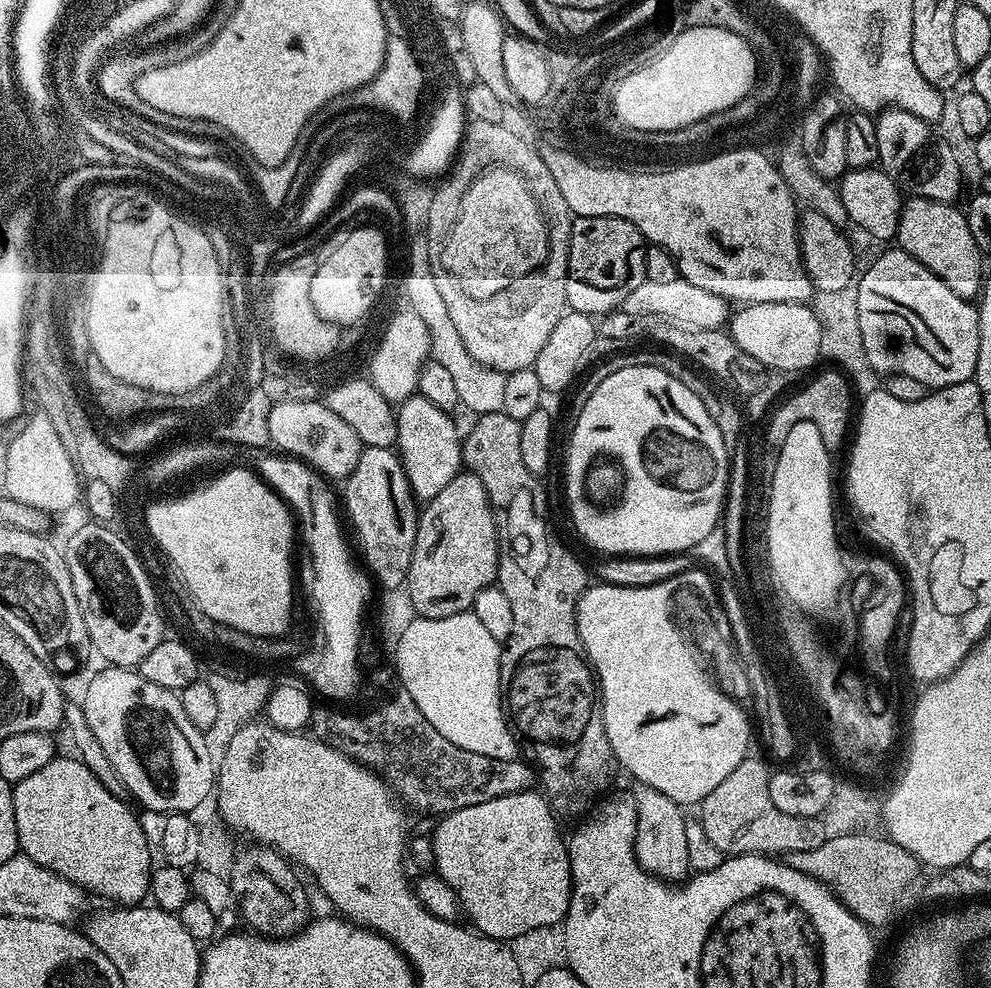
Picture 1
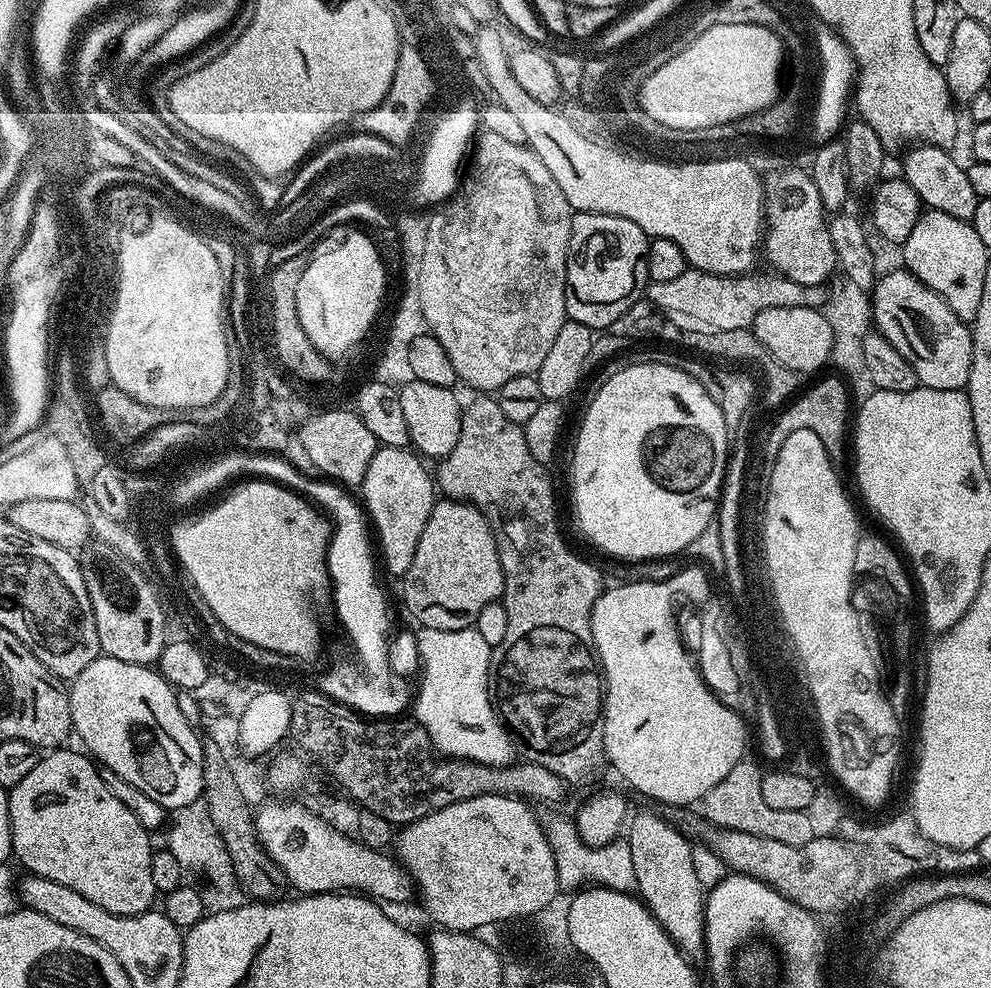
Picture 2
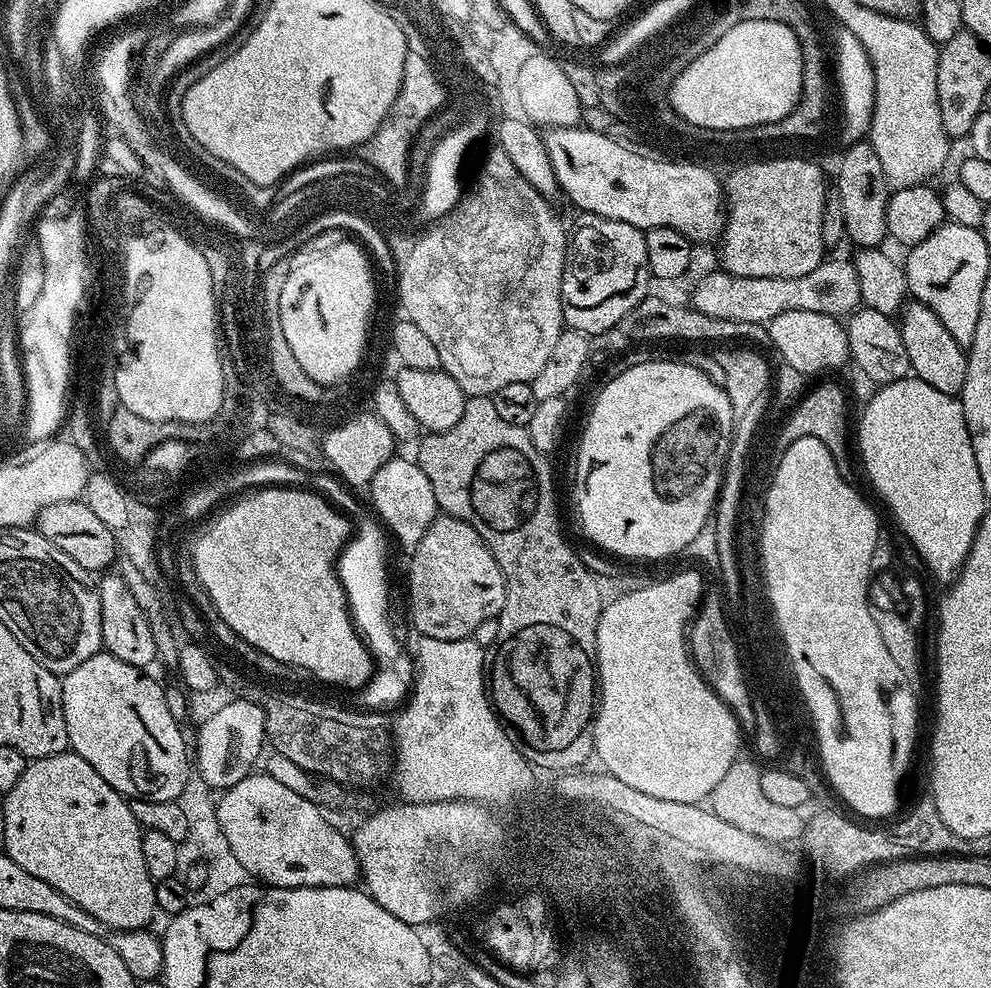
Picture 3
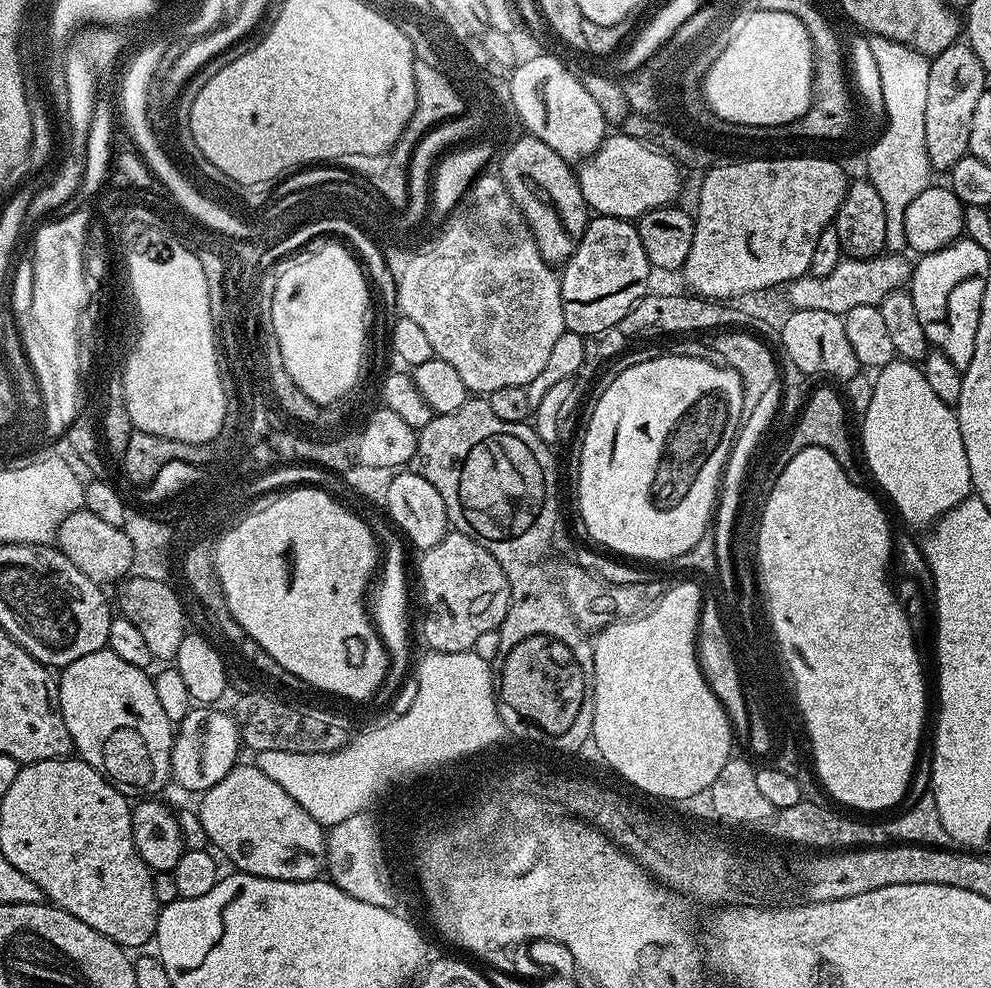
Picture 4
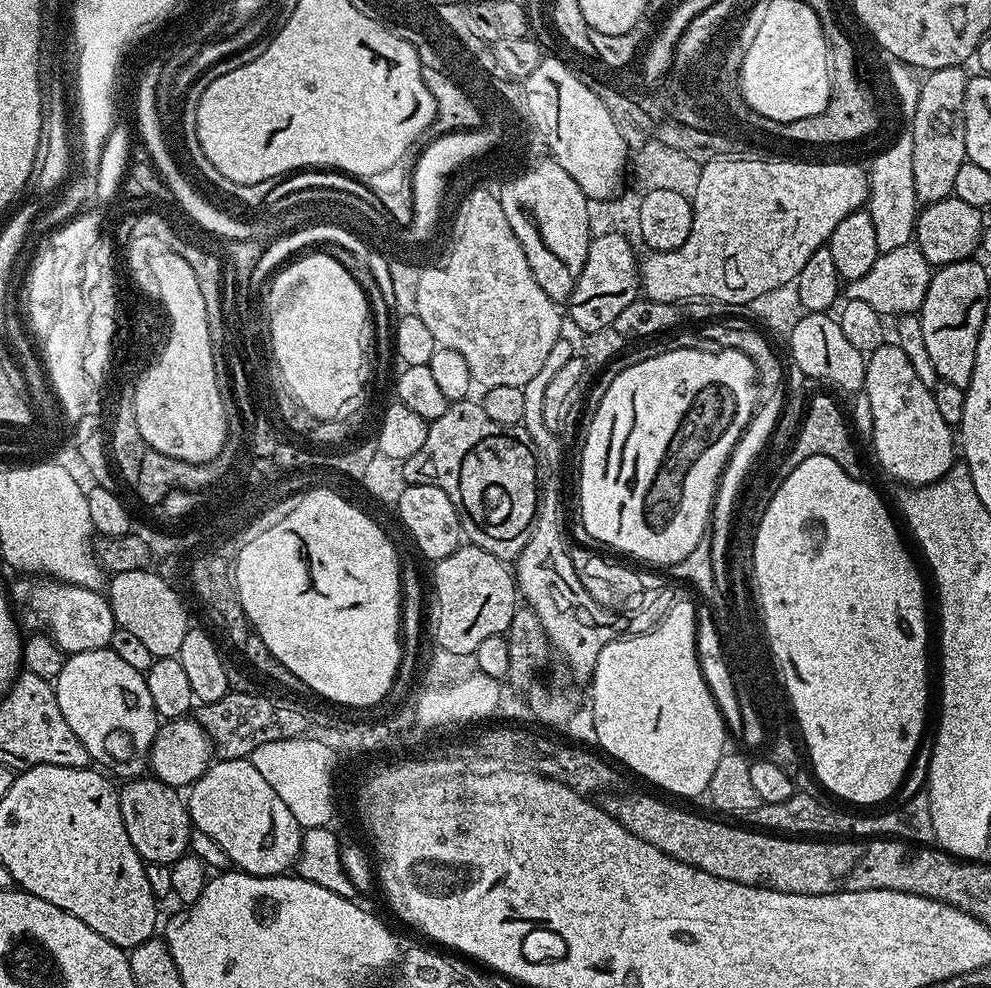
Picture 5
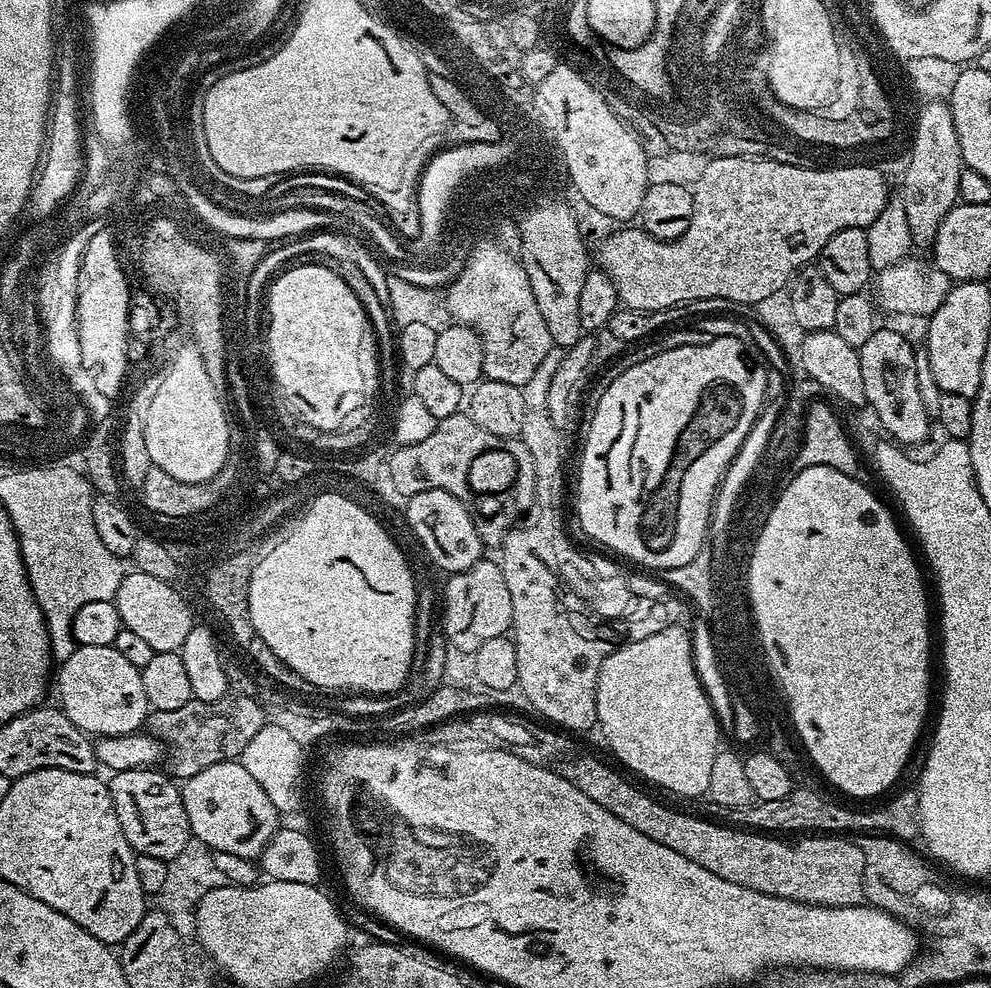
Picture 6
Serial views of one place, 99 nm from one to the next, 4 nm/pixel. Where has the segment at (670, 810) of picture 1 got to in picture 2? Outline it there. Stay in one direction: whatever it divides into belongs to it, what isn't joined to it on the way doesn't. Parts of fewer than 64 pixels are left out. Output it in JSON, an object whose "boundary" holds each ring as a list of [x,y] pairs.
{"boundary":[[[640,812],[634,816],[631,817],[632,825],[631,820],[627,825],[626,839],[630,846],[630,858],[634,858],[636,892],[681,952],[703,953],[706,888],[700,885],[696,860],[692,857],[687,838],[656,812]]]}

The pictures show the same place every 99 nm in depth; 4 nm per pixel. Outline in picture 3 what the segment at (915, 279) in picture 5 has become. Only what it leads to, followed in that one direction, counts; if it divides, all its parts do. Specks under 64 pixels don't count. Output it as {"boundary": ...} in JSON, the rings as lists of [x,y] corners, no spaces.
{"boundary":[[[825,258],[810,274],[802,278],[750,278],[735,276],[723,270],[708,272],[696,284],[692,292],[691,307],[710,318],[726,322],[758,322],[767,325],[786,310],[814,310],[814,314],[826,314],[837,318],[847,317],[861,303],[858,290],[858,274],[851,259]]]}

